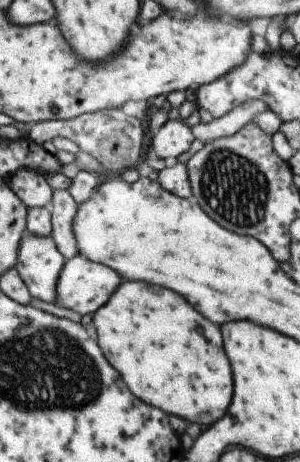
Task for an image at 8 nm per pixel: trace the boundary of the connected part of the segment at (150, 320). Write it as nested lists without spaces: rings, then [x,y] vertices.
[[[121,282],[92,315],[98,347],[121,374],[129,392],[141,402],[175,414],[187,422],[209,426],[219,420],[231,400],[231,370],[223,354],[219,328],[197,314],[181,296],[143,282]]]

